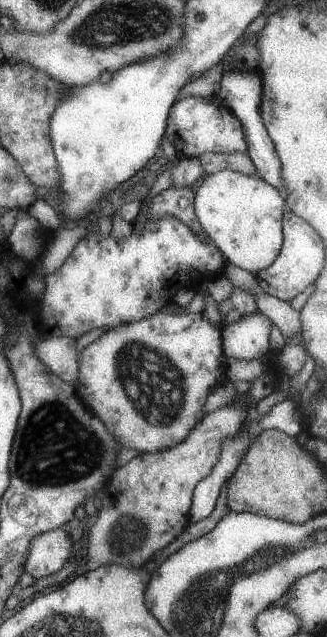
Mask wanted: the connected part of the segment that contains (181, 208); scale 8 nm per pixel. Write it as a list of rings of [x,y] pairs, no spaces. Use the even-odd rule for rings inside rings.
[[[192,187],[168,188],[153,198],[147,218],[155,220],[165,214],[176,217],[190,226],[200,239],[210,242],[198,224],[197,217],[194,217],[195,210],[192,209],[192,197],[194,197]]]

